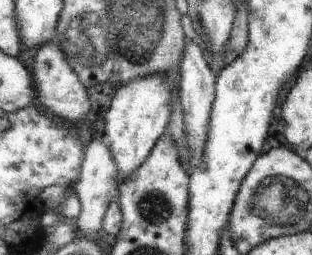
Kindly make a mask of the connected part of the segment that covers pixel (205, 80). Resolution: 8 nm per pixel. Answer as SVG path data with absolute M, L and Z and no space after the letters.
M191 38L186 39L186 52L182 62L182 81L180 82L183 110L185 110L185 118L187 119L187 142L189 142L189 148L193 150L189 168L186 168L191 176L195 174L195 168L199 166L203 152L205 152L205 138L207 138L209 117L211 110L213 110L215 89L218 82L216 74L210 69L209 62L205 61L205 54L201 49Z

